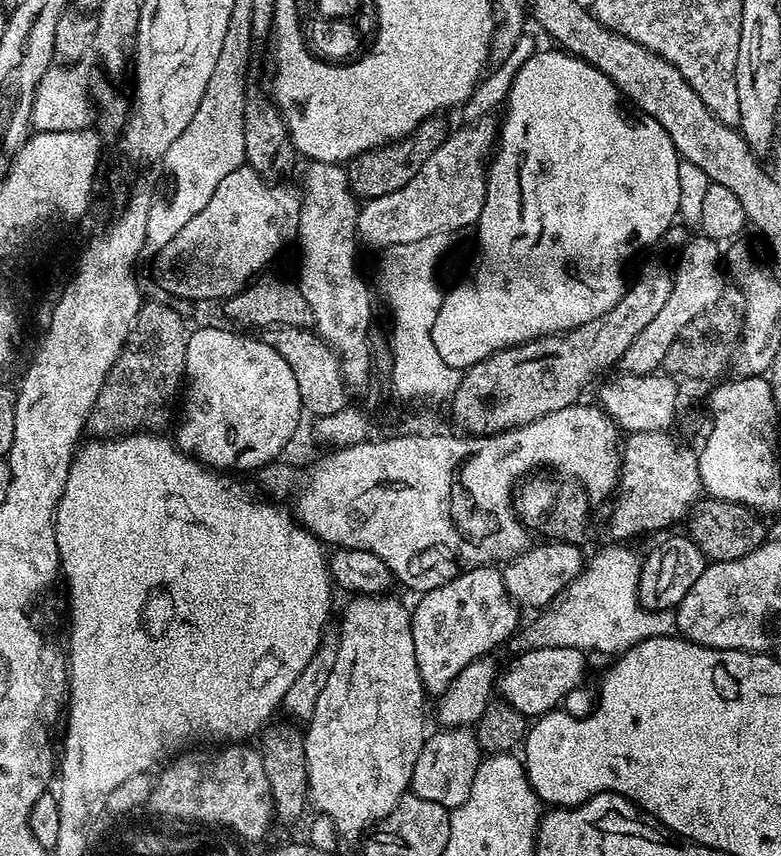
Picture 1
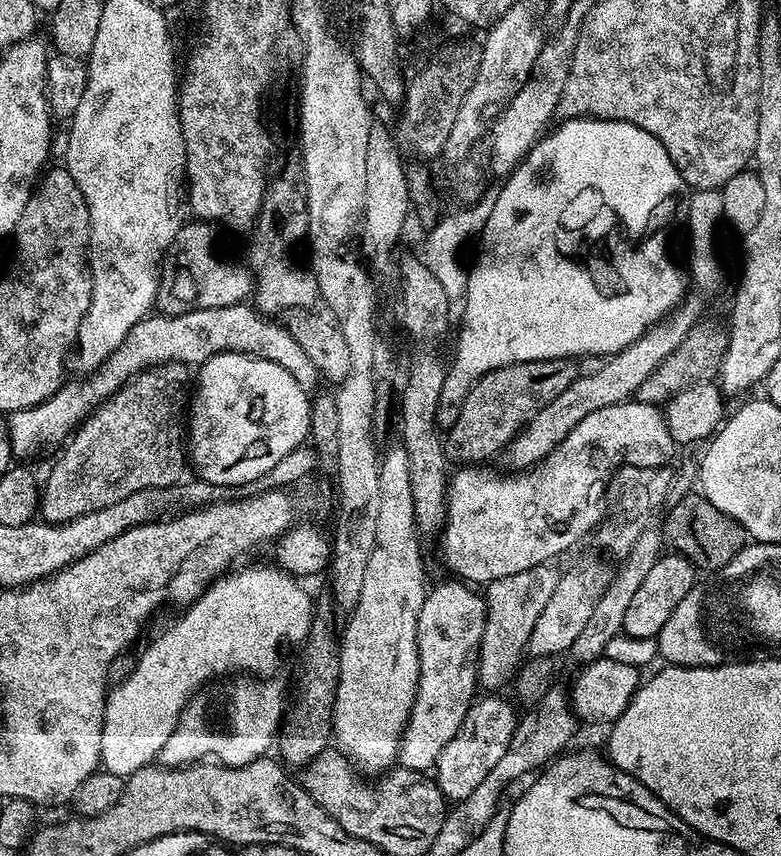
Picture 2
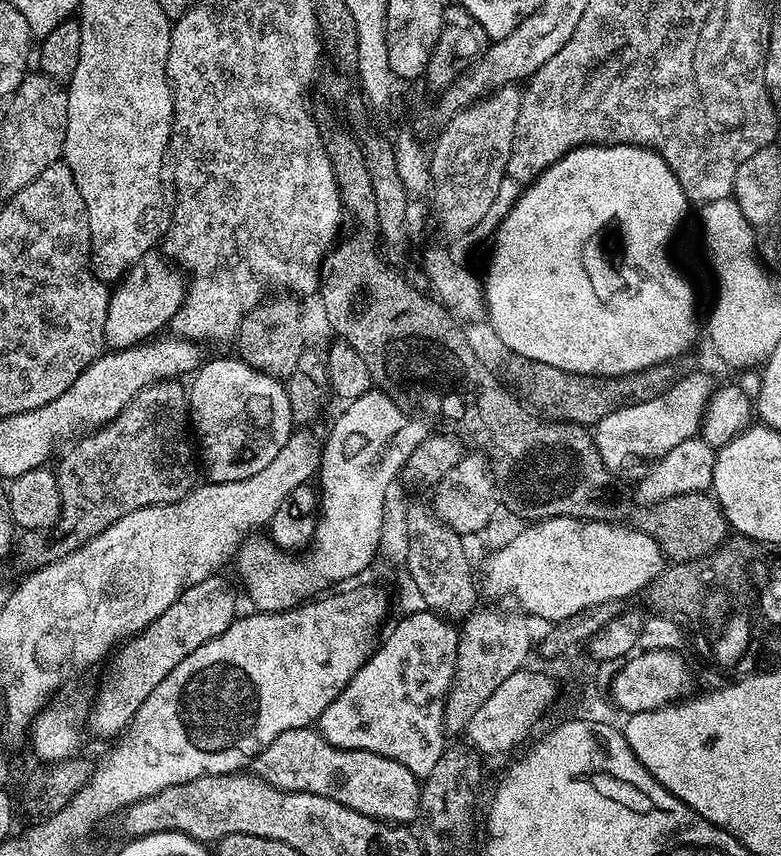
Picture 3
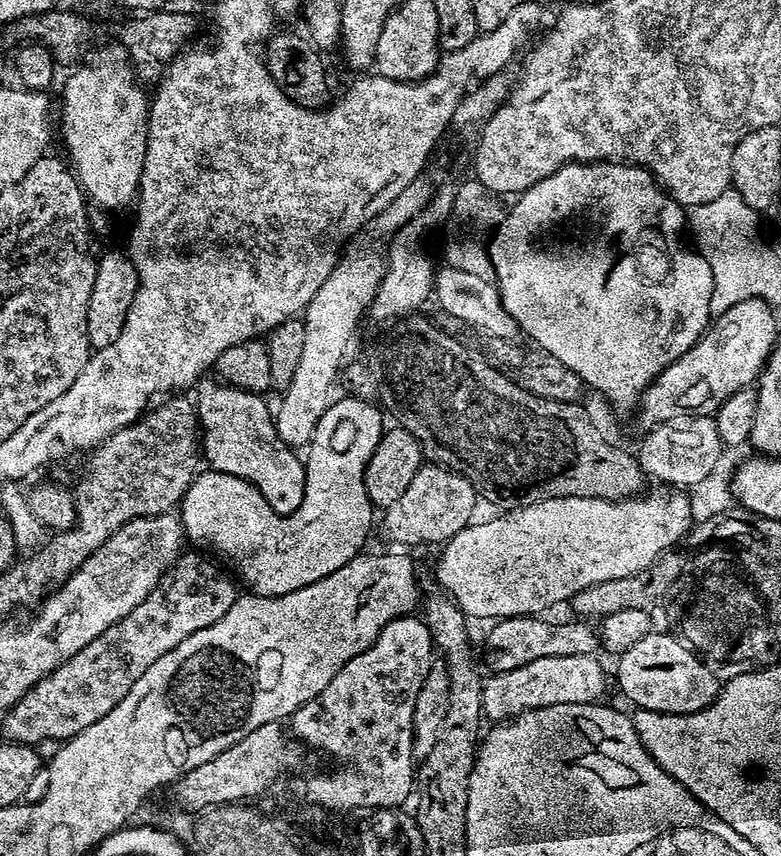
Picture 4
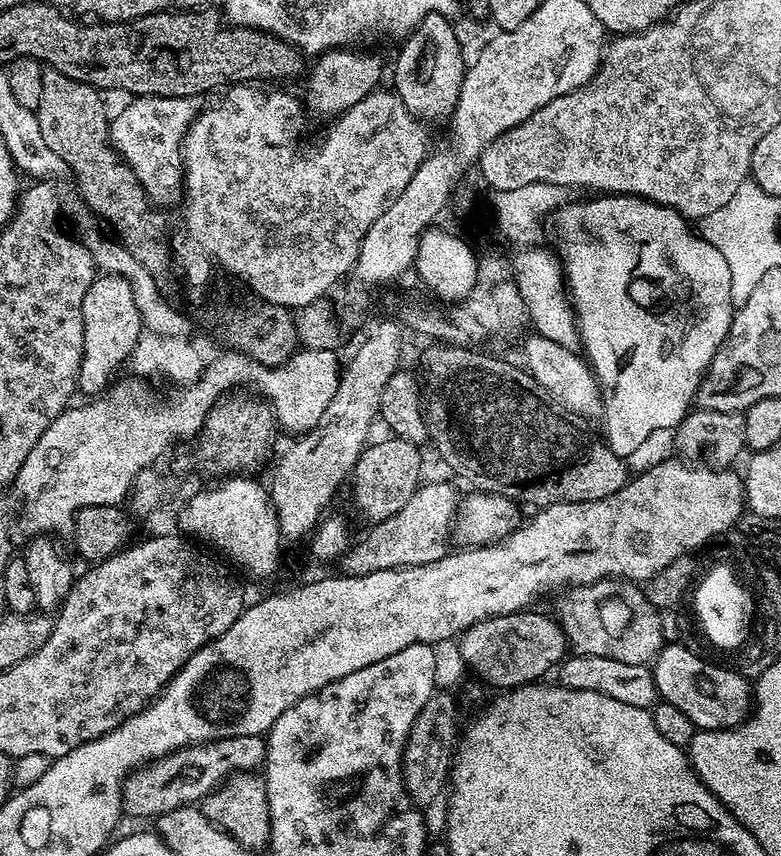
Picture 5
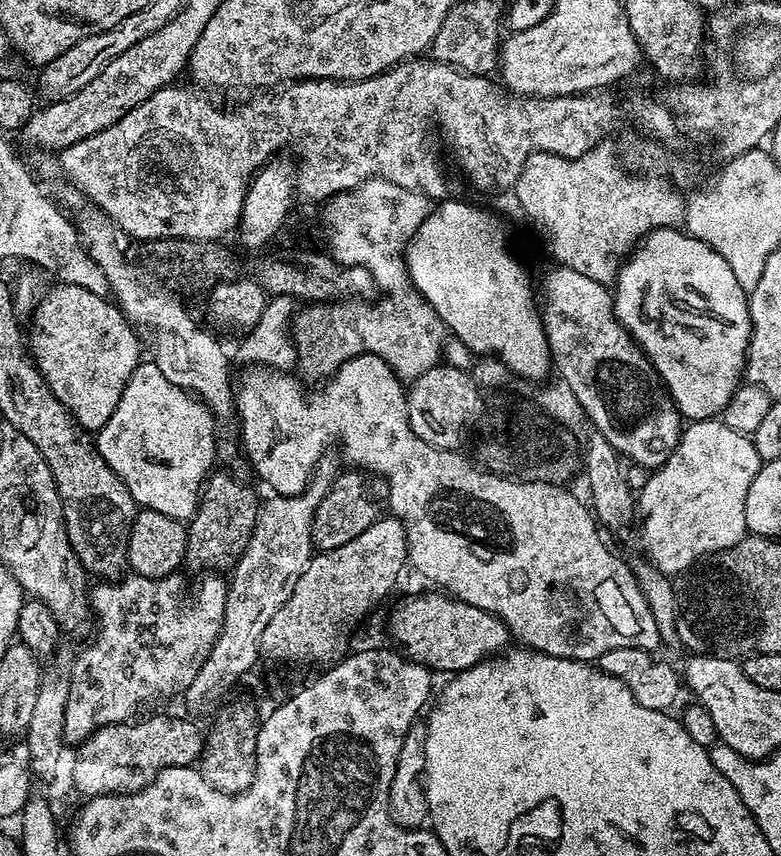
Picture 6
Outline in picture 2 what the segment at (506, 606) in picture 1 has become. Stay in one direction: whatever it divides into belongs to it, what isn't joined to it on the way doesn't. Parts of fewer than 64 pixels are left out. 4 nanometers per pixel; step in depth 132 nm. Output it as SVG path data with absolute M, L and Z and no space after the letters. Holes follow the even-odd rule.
M455 583L440 584L433 592L431 589L425 595L418 618L416 641L420 651L420 681L398 753L399 763L416 772L435 769L436 759L446 748L446 742L458 734L458 726L462 726L477 695L476 662L484 629L484 598L467 583Z

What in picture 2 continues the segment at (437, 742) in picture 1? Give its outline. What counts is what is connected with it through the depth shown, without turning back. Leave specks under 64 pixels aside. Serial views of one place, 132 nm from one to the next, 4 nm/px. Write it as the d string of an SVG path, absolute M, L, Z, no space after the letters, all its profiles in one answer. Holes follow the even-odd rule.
M482 696L469 707L462 726L458 726L458 734L446 742L446 748L436 759L435 782L445 798L452 802L465 800L475 788L482 786L482 778L494 770L498 758L506 754L510 738L514 738L518 719L517 705L511 699L503 700L500 696Z

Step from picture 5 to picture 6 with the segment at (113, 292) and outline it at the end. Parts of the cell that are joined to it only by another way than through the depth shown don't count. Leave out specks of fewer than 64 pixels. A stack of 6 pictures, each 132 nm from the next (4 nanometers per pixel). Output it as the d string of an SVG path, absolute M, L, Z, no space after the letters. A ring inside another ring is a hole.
M57 283L56 288L48 292L48 297L41 299L31 317L32 336L30 332L30 351L37 368L50 386L52 393L66 406L66 410L76 419L77 424L85 430L98 430L118 406L126 384L134 374L137 364L141 363L140 340L136 337L137 329L127 316L111 299L92 294L81 286Z

